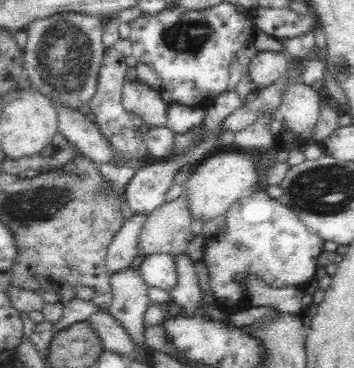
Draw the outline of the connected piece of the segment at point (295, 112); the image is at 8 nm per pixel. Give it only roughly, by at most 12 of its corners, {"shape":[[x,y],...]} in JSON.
{"shape":[[285,86],[277,109],[284,129],[312,141],[323,92]]}

